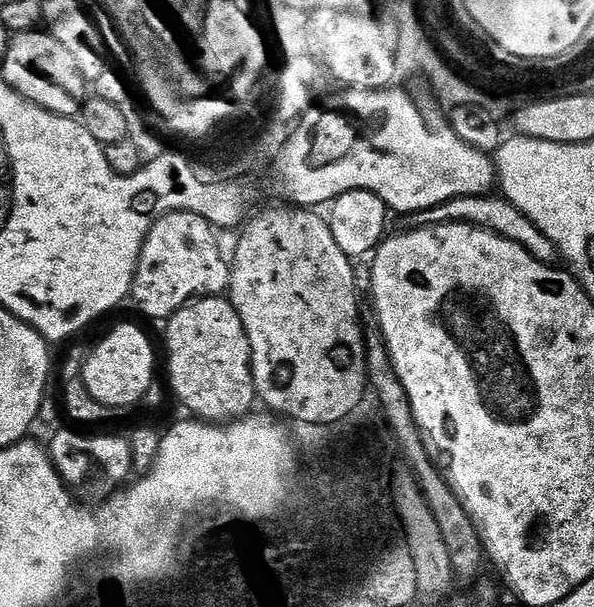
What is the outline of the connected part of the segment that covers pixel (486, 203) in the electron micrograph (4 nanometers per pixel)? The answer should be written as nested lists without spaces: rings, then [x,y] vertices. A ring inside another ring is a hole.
[[[499,194],[453,198],[436,208],[414,213],[410,220],[411,228],[428,228],[434,224],[468,224],[474,228],[489,230],[509,242],[517,242],[525,251],[533,254],[535,260],[551,262],[557,256],[555,243],[545,234],[541,234],[541,230],[537,230],[537,226],[533,226],[533,222],[529,222],[529,218],[525,218],[525,214],[521,214],[521,210],[517,210],[517,206],[513,206]]]

